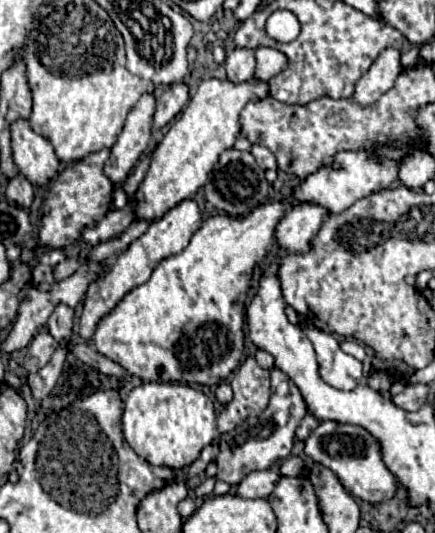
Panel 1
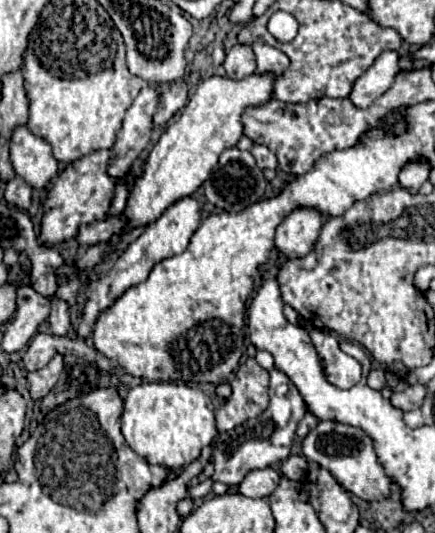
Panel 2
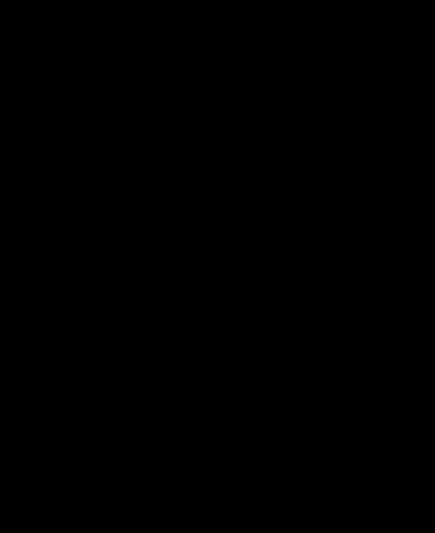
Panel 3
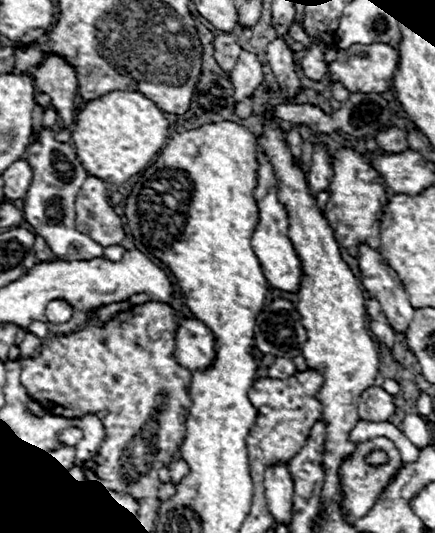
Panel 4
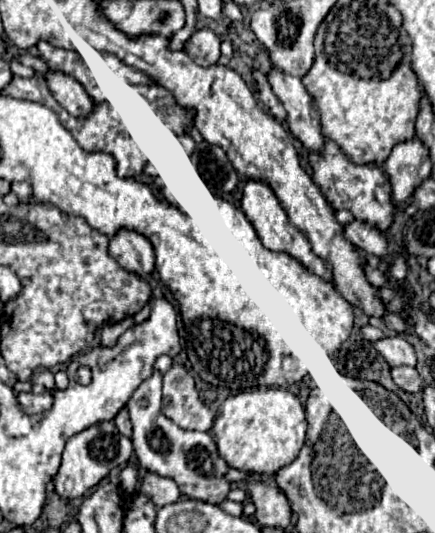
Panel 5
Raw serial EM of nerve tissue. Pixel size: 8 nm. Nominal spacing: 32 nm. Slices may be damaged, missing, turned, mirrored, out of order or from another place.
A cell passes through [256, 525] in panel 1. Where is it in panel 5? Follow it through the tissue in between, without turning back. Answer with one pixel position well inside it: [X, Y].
[196, 532]

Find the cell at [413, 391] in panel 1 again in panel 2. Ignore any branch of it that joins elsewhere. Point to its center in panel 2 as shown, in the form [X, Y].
[409, 400]

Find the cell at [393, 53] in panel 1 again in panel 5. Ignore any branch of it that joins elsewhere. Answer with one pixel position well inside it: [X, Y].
[70, 93]

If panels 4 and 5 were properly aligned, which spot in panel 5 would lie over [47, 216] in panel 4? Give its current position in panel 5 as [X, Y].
[151, 443]

